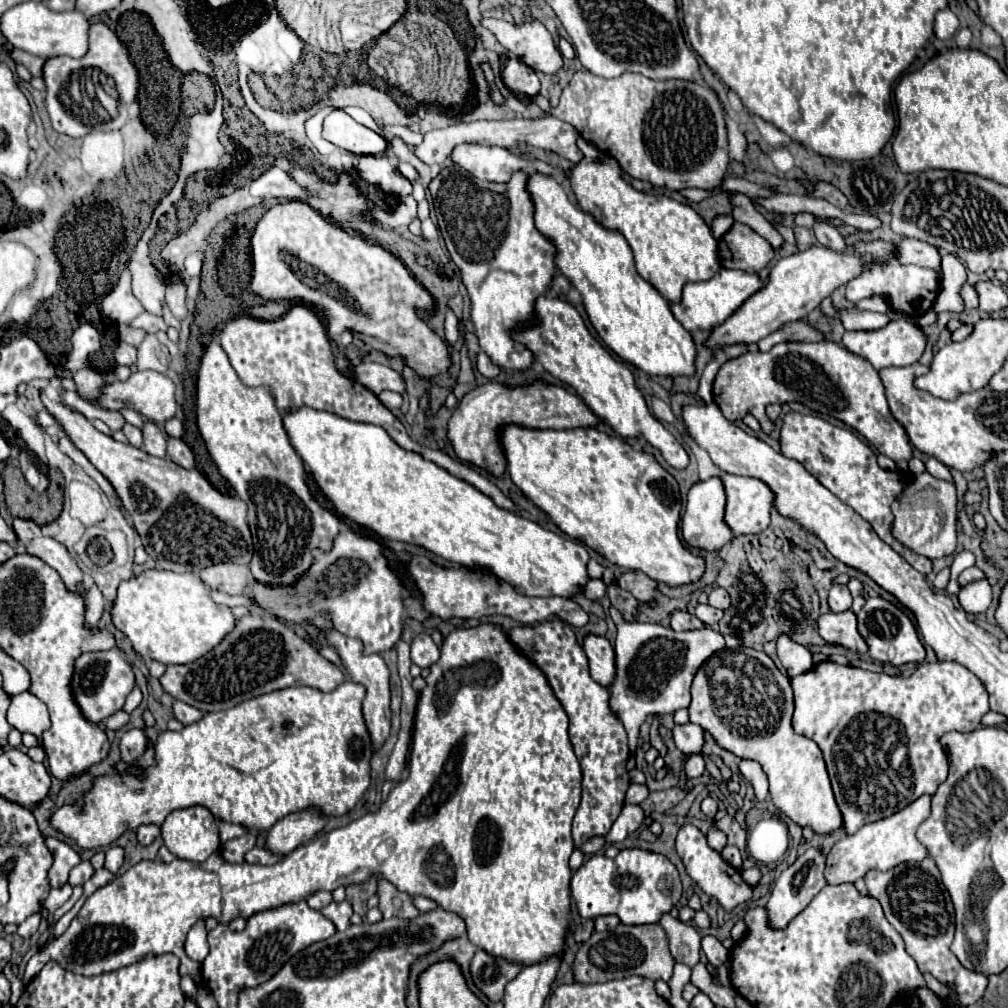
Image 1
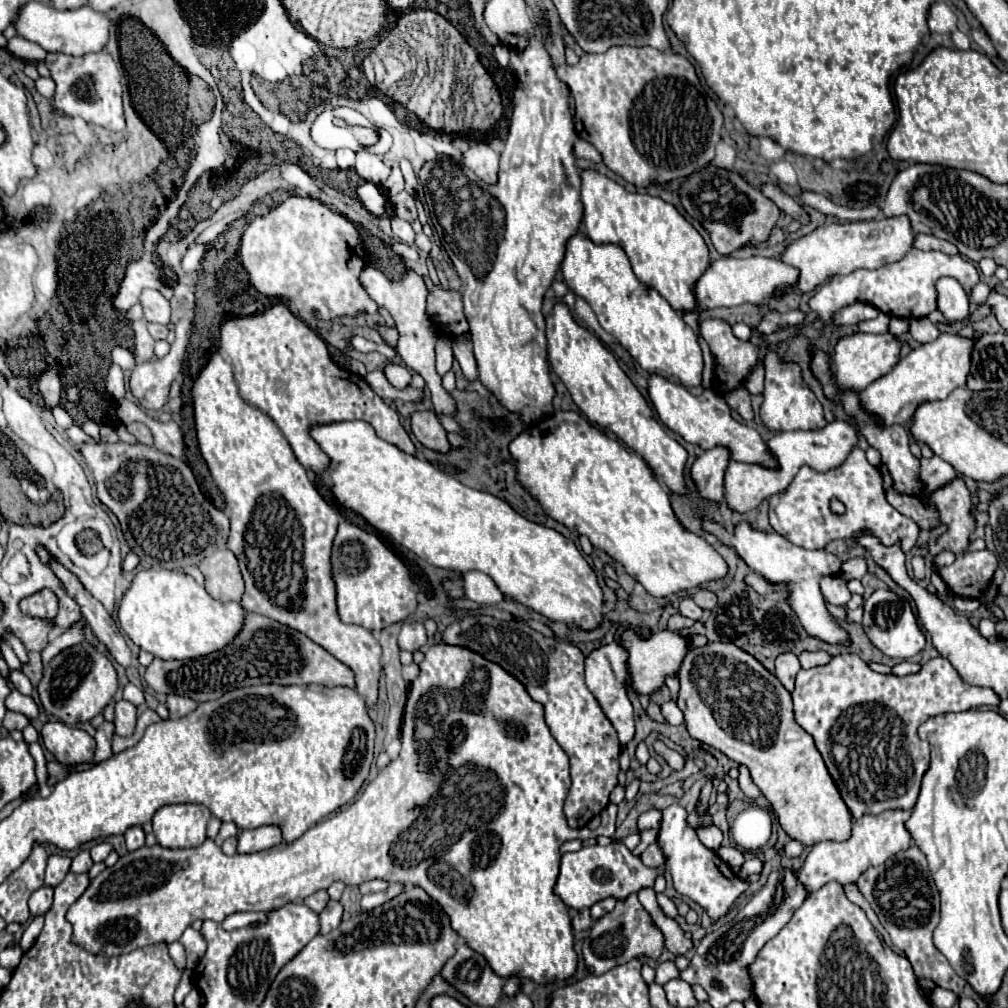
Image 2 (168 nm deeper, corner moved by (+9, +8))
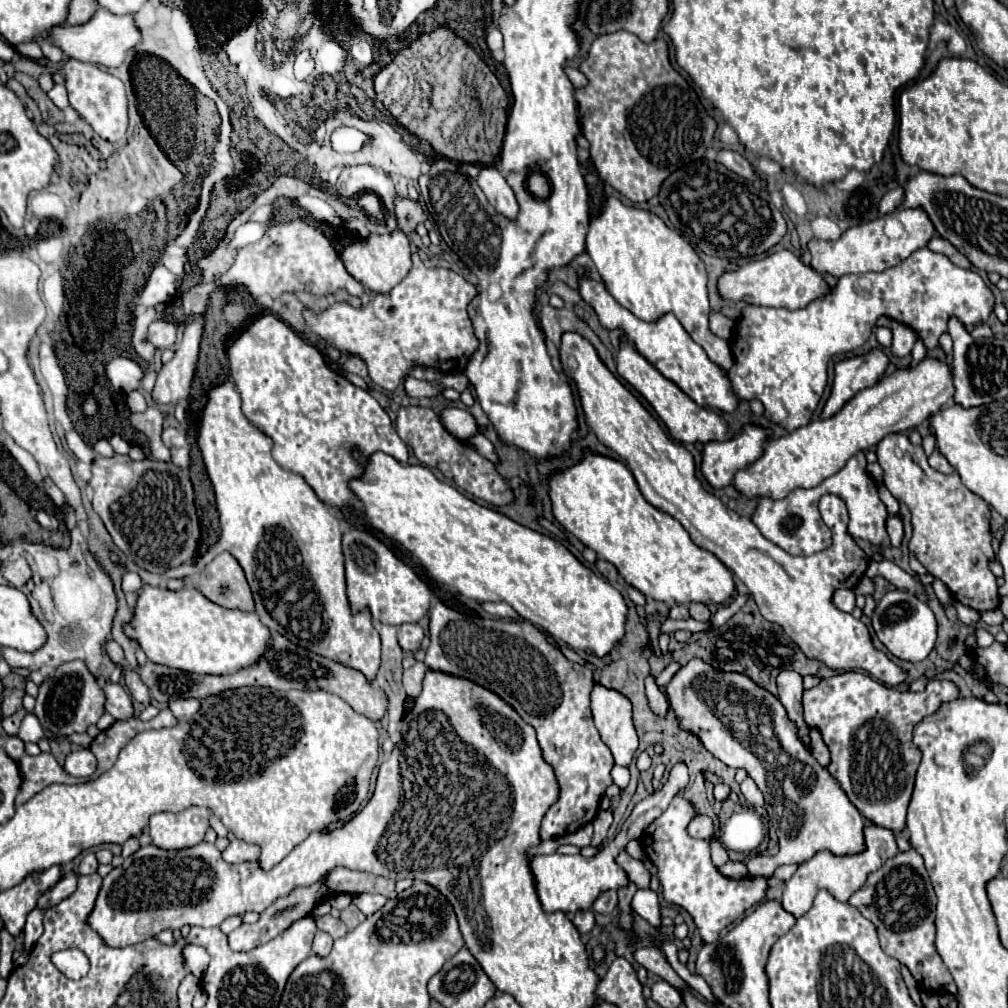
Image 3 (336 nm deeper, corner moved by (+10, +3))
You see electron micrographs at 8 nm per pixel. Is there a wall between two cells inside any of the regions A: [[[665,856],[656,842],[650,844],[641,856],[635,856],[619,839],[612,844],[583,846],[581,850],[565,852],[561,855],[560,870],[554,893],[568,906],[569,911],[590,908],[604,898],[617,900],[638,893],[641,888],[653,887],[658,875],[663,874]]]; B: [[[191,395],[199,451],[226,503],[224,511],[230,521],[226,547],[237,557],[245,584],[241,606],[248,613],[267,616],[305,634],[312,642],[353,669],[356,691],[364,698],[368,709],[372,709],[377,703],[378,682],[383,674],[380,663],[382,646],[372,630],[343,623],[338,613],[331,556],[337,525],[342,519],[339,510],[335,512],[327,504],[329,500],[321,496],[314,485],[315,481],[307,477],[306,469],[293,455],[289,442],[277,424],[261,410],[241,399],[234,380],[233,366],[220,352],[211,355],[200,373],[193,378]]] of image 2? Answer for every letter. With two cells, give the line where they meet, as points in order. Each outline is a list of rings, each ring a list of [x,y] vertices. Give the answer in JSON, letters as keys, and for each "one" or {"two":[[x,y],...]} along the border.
{"A":{"two":[[639,856],[649,867],[664,867]]},"B":"one"}

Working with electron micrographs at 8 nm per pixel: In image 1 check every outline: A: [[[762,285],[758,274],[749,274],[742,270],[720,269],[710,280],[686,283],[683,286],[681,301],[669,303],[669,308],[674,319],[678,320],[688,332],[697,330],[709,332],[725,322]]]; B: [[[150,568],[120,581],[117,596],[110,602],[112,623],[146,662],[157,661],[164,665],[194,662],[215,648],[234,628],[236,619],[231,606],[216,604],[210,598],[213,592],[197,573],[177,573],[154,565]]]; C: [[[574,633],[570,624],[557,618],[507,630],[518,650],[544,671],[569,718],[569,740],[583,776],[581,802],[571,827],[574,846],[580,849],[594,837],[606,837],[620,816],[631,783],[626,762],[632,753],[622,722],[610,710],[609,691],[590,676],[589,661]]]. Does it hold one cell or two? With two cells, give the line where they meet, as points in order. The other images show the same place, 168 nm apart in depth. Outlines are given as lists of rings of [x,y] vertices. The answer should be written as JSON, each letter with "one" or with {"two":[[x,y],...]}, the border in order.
{"A":"one","B":"one","C":"one"}

